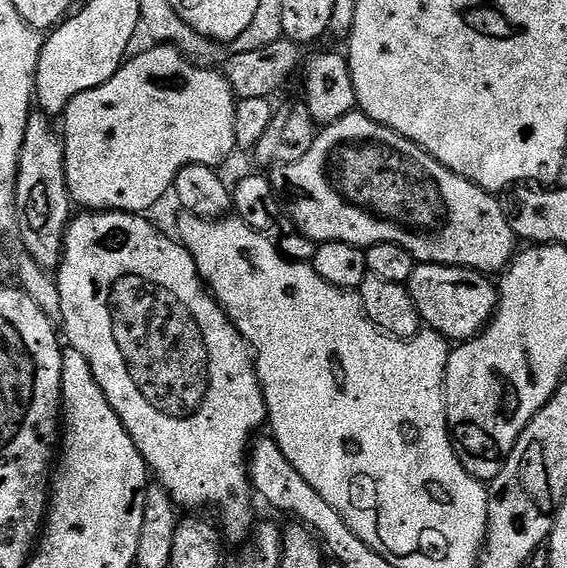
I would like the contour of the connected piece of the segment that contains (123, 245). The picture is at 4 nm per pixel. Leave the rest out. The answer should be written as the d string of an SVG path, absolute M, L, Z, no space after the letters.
M81 212L81 215L70 221L65 232L65 253L61 255L61 264L55 271L57 287L59 288L59 304L61 305L60 325L64 337L69 337L68 345L87 356L87 364L91 364L91 372L95 372L95 380L99 388L103 388L103 396L107 396L107 404L115 408L115 416L127 428L135 448L143 456L152 477L156 479L171 496L171 500L179 508L185 506L189 512L201 512L204 506L217 510L221 517L220 529L224 537L233 542L244 543L254 529L253 502L254 495L249 485L249 468L247 455L251 439L260 426L267 422L265 412L265 397L261 391L261 381L257 375L254 355L251 353L245 337L233 327L233 321L225 315L225 310L217 303L217 299L209 292L209 287L201 279L195 260L189 255L189 249L182 246L176 237L168 238L165 234L157 234L157 230L148 222L148 217L140 214L124 212Z

